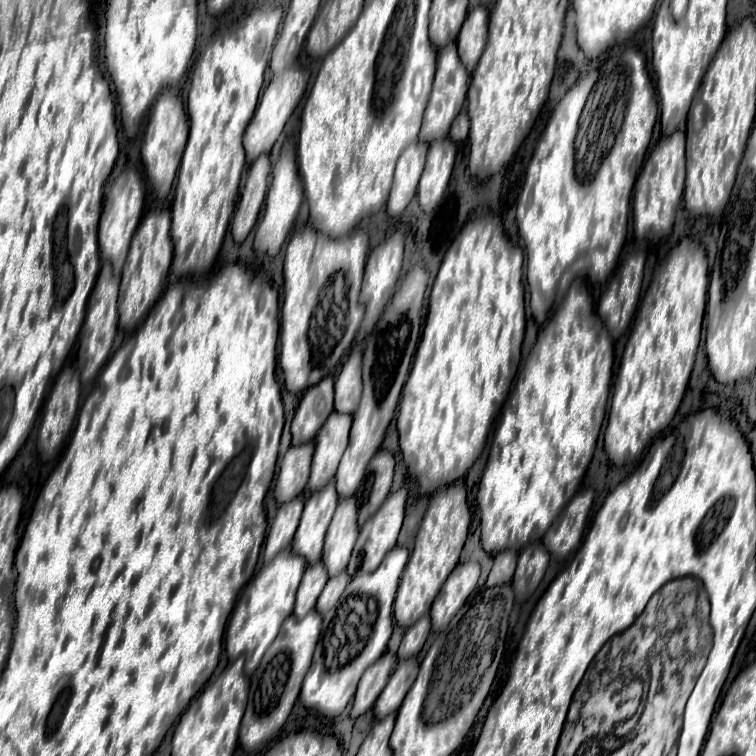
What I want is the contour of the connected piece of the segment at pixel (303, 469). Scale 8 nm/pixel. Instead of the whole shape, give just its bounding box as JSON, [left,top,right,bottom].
[276,440,314,504]

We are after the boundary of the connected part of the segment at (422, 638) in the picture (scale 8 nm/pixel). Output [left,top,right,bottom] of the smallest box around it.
[398,614,430,658]

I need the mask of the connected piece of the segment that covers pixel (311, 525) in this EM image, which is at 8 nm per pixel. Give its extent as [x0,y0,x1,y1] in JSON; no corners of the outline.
[292,480,338,564]

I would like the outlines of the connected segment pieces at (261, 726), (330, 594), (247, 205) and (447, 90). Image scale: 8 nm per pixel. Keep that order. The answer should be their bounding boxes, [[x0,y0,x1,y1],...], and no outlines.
[[240,610,322,750],[316,572,350,614],[232,154,272,242],[420,44,468,144]]

